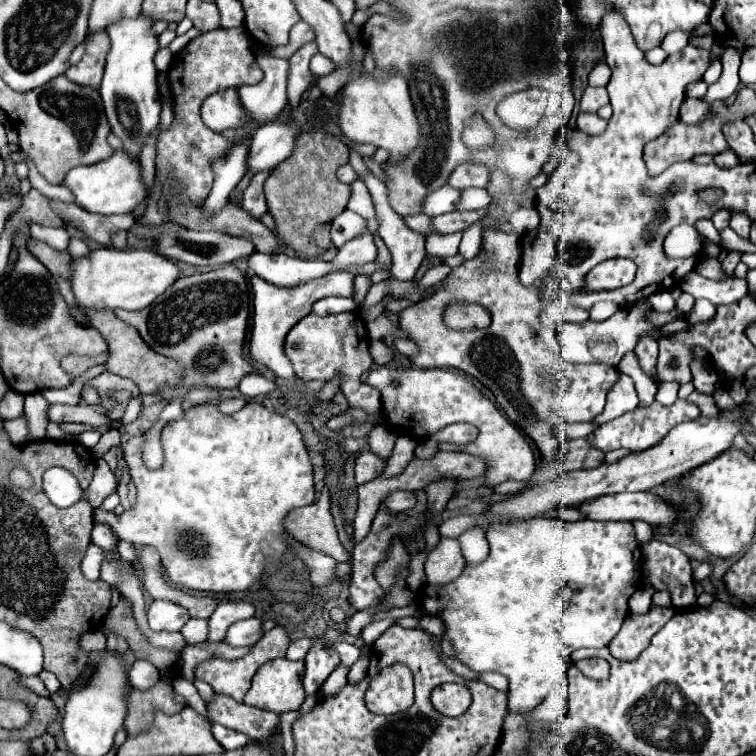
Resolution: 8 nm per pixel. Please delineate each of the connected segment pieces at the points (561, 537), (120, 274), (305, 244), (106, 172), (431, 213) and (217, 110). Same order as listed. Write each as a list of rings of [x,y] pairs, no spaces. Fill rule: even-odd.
[[[538,517],[536,521],[524,521],[524,525],[500,525],[500,529],[488,529],[486,531],[486,539],[490,543],[490,555],[482,565],[474,565],[474,567],[466,567],[464,573],[450,585],[432,589],[432,587],[424,587],[422,591],[422,601],[420,605],[424,609],[428,609],[428,613],[440,617],[444,621],[444,635],[448,635],[452,639],[452,645],[458,653],[458,659],[468,665],[470,669],[484,673],[484,671],[496,671],[508,677],[510,681],[510,691],[516,691],[516,711],[526,713],[532,711],[536,705],[540,705],[544,701],[544,697],[548,695],[548,691],[566,681],[566,671],[568,671],[568,663],[570,663],[570,653],[582,647],[606,647],[612,637],[620,631],[626,615],[628,615],[628,599],[630,595],[640,587],[640,579],[642,579],[642,551],[640,545],[636,543],[634,537],[634,529],[632,523],[628,521],[592,521],[592,519],[584,519],[584,521],[562,521],[562,519],[552,519],[552,517]]]
[[[100,247],[90,251],[86,257],[70,259],[70,285],[74,299],[82,309],[140,311],[164,293],[164,289],[168,289],[178,275],[180,269],[174,261],[150,249],[120,251],[116,247]]]
[[[302,133],[296,139],[292,155],[282,161],[266,179],[264,193],[268,201],[268,211],[278,223],[278,237],[286,247],[298,251],[300,255],[316,255],[316,245],[310,243],[312,231],[318,225],[330,223],[338,213],[346,209],[350,197],[350,185],[336,179],[336,169],[348,163],[350,149],[344,141],[326,133]]]
[[[116,151],[106,161],[88,167],[70,169],[62,185],[72,191],[76,205],[80,205],[90,213],[100,213],[100,215],[130,213],[146,197],[146,189],[144,185],[140,185],[140,163],[124,151]]]
[[[444,185],[436,193],[430,193],[424,199],[424,213],[428,217],[436,217],[436,215],[448,213],[448,211],[454,211],[456,205],[460,203],[460,197],[462,197],[462,191],[460,189],[454,189],[450,185]]]
[[[234,87],[218,91],[210,97],[206,97],[202,103],[204,123],[218,133],[222,133],[224,129],[236,129],[236,127],[246,125],[250,121],[248,117],[250,117],[248,111],[244,111],[244,107],[240,103],[238,89],[234,89]]]

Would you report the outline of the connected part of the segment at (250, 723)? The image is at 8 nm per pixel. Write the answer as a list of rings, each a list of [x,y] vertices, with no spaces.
[[[214,693],[206,705],[208,719],[228,729],[248,735],[252,741],[266,741],[278,727],[278,715],[272,711],[260,711],[246,703],[236,703],[228,695]]]

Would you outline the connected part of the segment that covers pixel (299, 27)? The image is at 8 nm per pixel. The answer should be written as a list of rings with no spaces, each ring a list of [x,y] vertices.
[[[300,20],[290,30],[290,42],[285,46],[267,47],[261,54],[267,54],[276,58],[289,59],[302,45],[313,41],[315,33],[303,20]]]

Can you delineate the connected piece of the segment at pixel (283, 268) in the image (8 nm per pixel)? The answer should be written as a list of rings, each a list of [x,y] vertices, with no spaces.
[[[254,251],[248,257],[248,267],[254,269],[254,273],[272,285],[280,287],[292,287],[302,281],[310,281],[314,277],[330,273],[334,267],[326,261],[320,259],[300,259],[300,257],[290,257],[286,253],[276,253],[276,255],[266,255]]]

